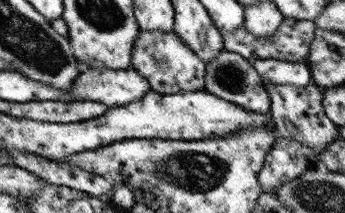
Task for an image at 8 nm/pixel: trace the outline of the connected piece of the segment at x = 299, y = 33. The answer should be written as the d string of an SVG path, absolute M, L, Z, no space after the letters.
M284 18L280 21L280 25L278 25L276 31L273 31L272 35L269 35L267 38L252 35L244 28L238 28L231 32L219 30L219 34L222 38L223 49L227 52L240 54L244 59L250 61L258 59L276 59L289 62L304 62L305 57L308 55L314 30L315 25L313 21Z

